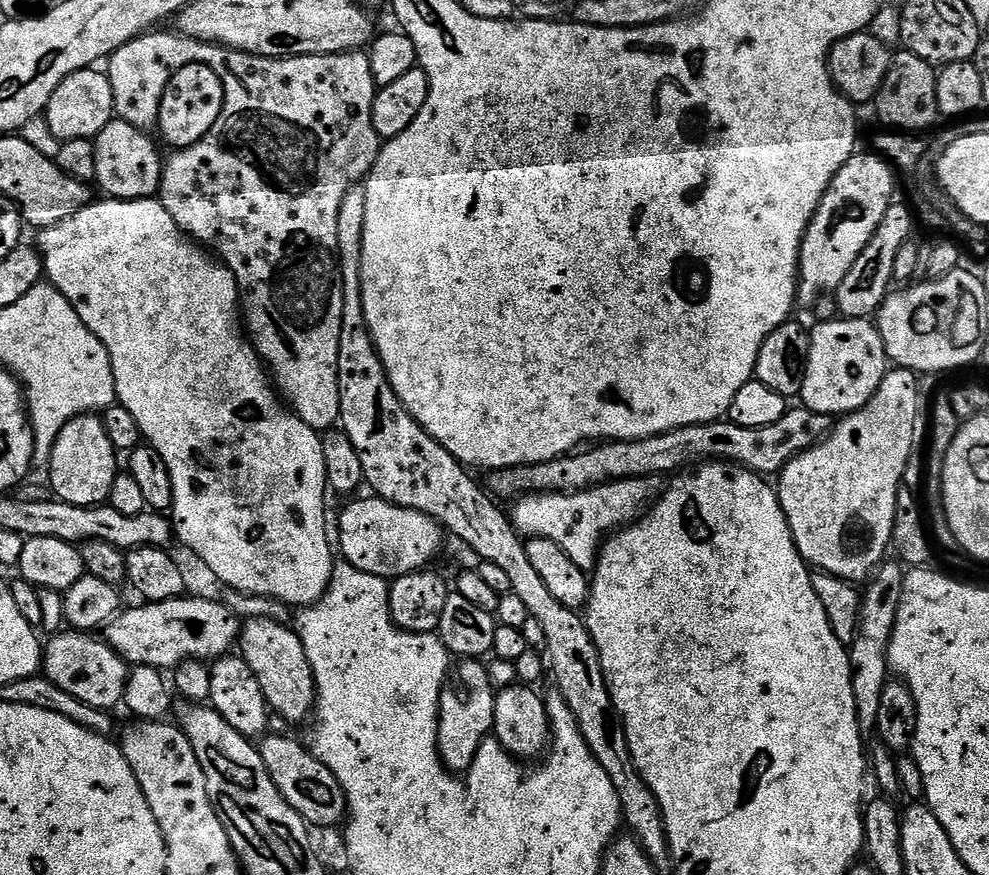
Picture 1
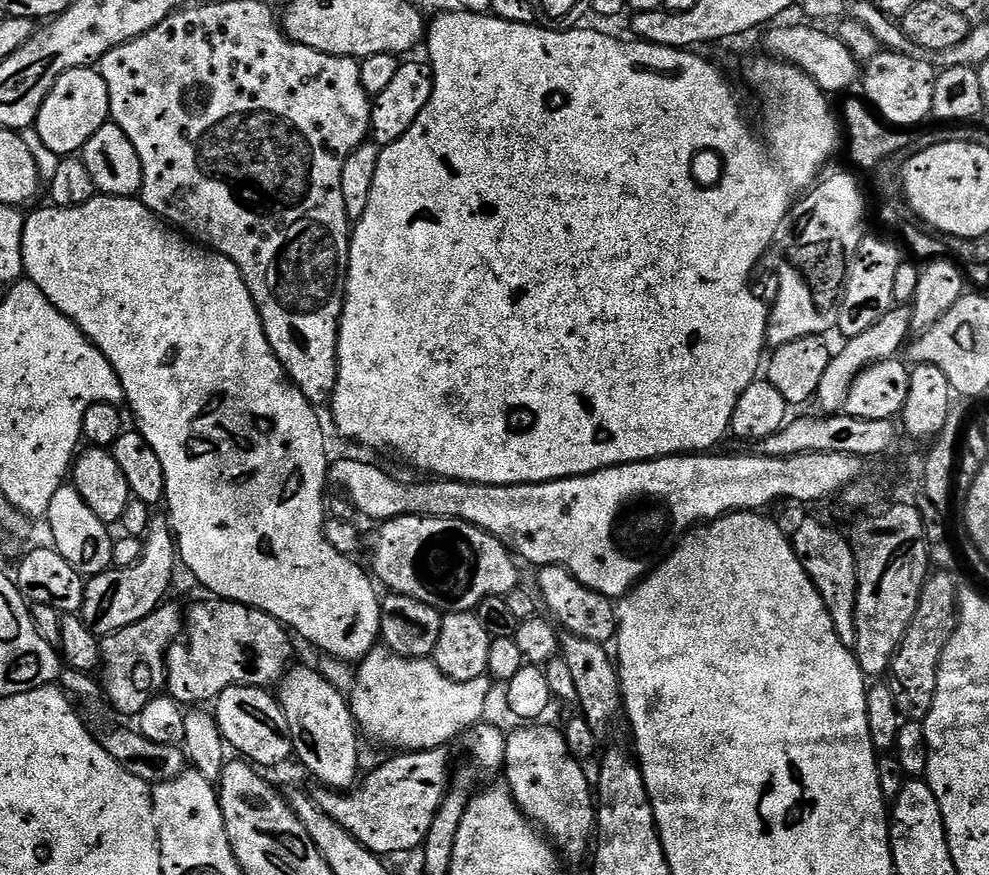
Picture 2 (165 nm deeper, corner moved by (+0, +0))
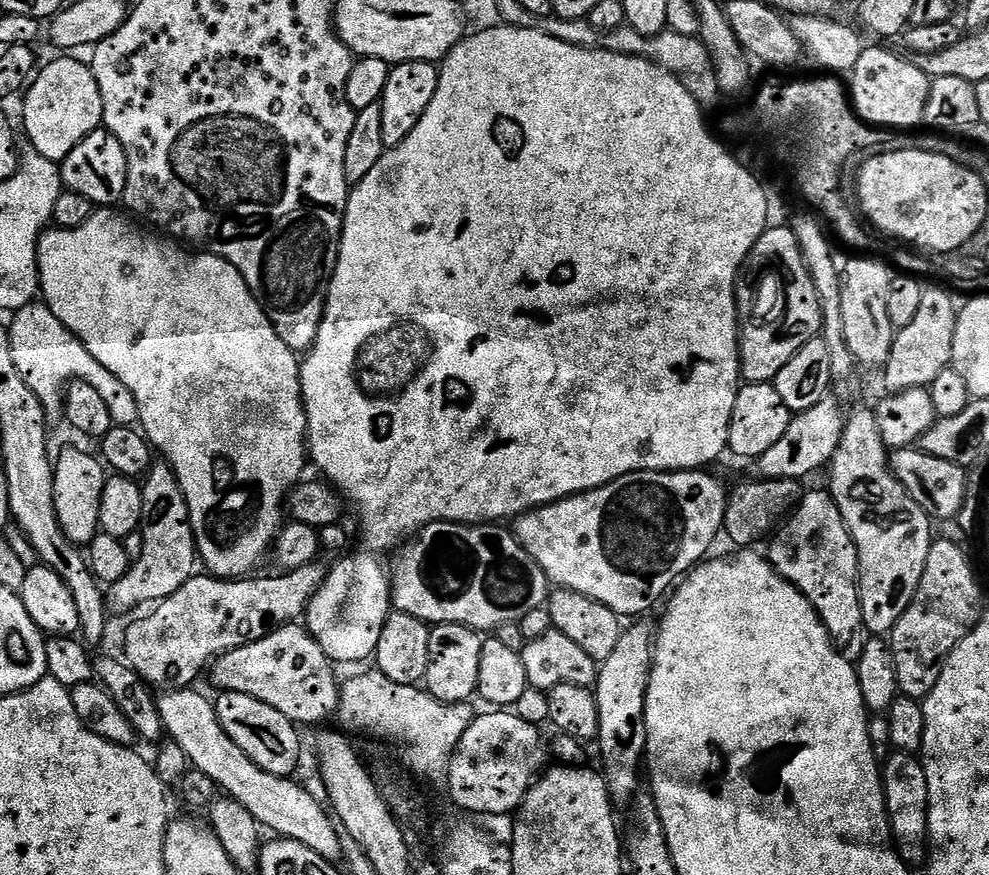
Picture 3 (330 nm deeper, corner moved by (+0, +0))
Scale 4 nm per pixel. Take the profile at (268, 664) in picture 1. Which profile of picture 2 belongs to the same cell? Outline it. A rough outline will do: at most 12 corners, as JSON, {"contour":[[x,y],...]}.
{"contour":[[315,667],[278,681],[295,759],[351,789],[361,737],[349,697]]}

